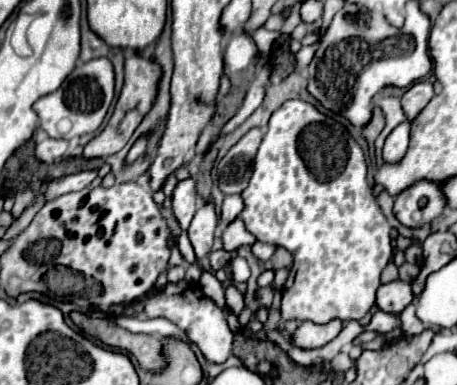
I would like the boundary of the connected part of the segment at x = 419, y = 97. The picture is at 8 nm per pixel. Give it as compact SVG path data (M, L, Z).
M422 81L422 83L414 83L404 95L402 95L402 107L408 115L408 119L412 121L426 105L428 101L434 97L434 87L430 81Z

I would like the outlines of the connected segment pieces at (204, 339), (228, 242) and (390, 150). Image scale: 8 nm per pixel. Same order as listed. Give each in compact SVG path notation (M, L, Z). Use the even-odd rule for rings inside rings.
M168 283L162 291L158 291L146 299L144 309L146 309L148 317L166 317L168 321L176 323L182 331L186 331L188 339L198 345L198 349L210 363L224 363L232 355L234 333L228 329L226 315L210 297L206 297L202 293L200 285L192 285L192 283L172 285L172 283Z
M238 221L232 223L232 225L228 225L228 227L224 229L222 239L224 239L224 249L226 249L228 253L236 251L240 245L252 245L252 243L256 241L256 237L254 237L250 231L246 233L244 225L238 223Z
M404 121L388 135L384 143L384 161L386 163L400 161L408 149L408 139L410 139L410 121Z

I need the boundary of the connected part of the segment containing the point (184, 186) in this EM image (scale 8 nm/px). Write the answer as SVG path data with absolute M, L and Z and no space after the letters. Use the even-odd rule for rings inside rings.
M184 179L178 183L172 193L172 209L182 231L186 231L196 213L196 183L192 179Z

